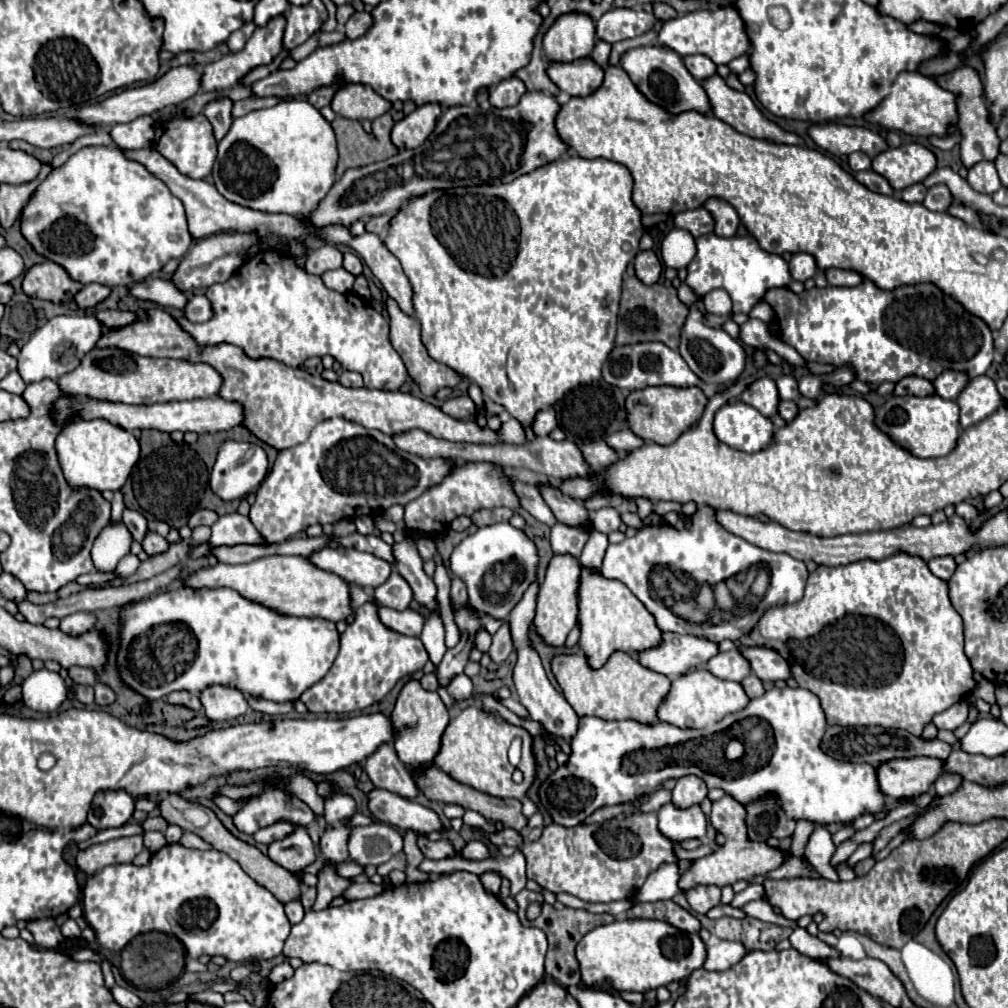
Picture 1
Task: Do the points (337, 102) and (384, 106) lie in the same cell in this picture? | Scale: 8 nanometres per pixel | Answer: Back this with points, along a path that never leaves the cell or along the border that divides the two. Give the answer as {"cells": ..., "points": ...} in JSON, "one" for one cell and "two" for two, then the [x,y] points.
{"cells":"one","points":[[378,110]]}

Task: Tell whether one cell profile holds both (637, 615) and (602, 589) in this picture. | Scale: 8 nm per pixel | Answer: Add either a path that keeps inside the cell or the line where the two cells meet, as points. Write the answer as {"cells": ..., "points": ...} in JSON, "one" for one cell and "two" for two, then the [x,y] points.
{"cells":"one","points":[[618,607]]}

